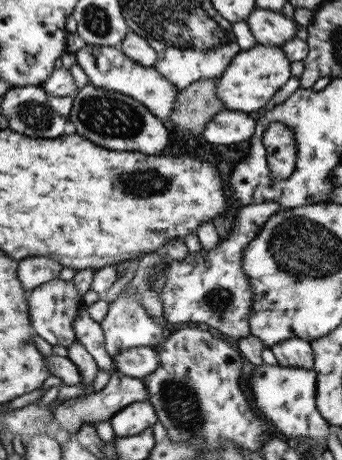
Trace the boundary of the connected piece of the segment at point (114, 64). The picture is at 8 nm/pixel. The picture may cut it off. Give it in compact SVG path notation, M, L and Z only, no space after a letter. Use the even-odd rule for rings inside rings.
M87 44L74 55L93 86L130 96L143 104L157 119L165 120L171 117L179 90L170 80L157 72L155 67L145 67L133 62L117 47Z

